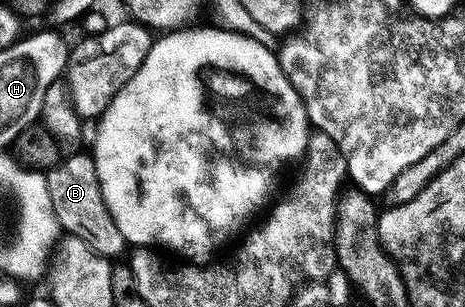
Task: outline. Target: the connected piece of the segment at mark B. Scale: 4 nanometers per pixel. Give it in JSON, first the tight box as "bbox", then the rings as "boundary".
{"bbox":[43,151,127,259],"boundary":[[[77,151],[66,156],[44,174],[43,183],[47,187],[47,195],[51,195],[55,219],[68,236],[83,239],[83,243],[91,246],[101,257],[116,259],[121,252],[126,252],[127,239],[121,229],[115,227],[113,213],[107,211],[105,190],[99,187],[97,178],[97,163],[88,152]]]}

